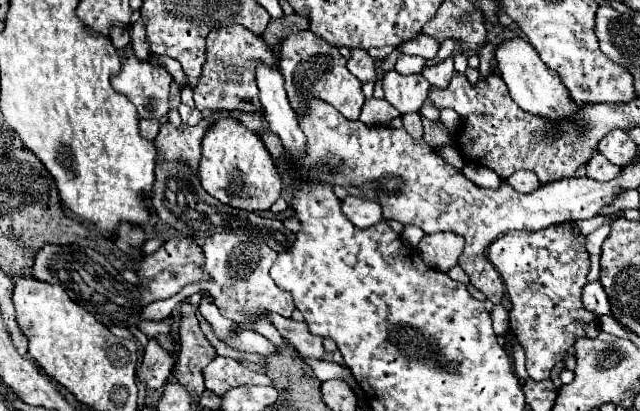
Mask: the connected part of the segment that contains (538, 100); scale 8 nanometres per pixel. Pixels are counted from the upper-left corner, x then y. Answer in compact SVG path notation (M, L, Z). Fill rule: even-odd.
M515 37L499 45L495 55L497 55L501 77L509 87L509 95L517 101L517 105L523 111L545 119L571 119L577 113L579 107L573 105L573 99L569 99L569 91L565 91L565 85L561 83L559 75L553 69L545 67L537 51L527 41Z

